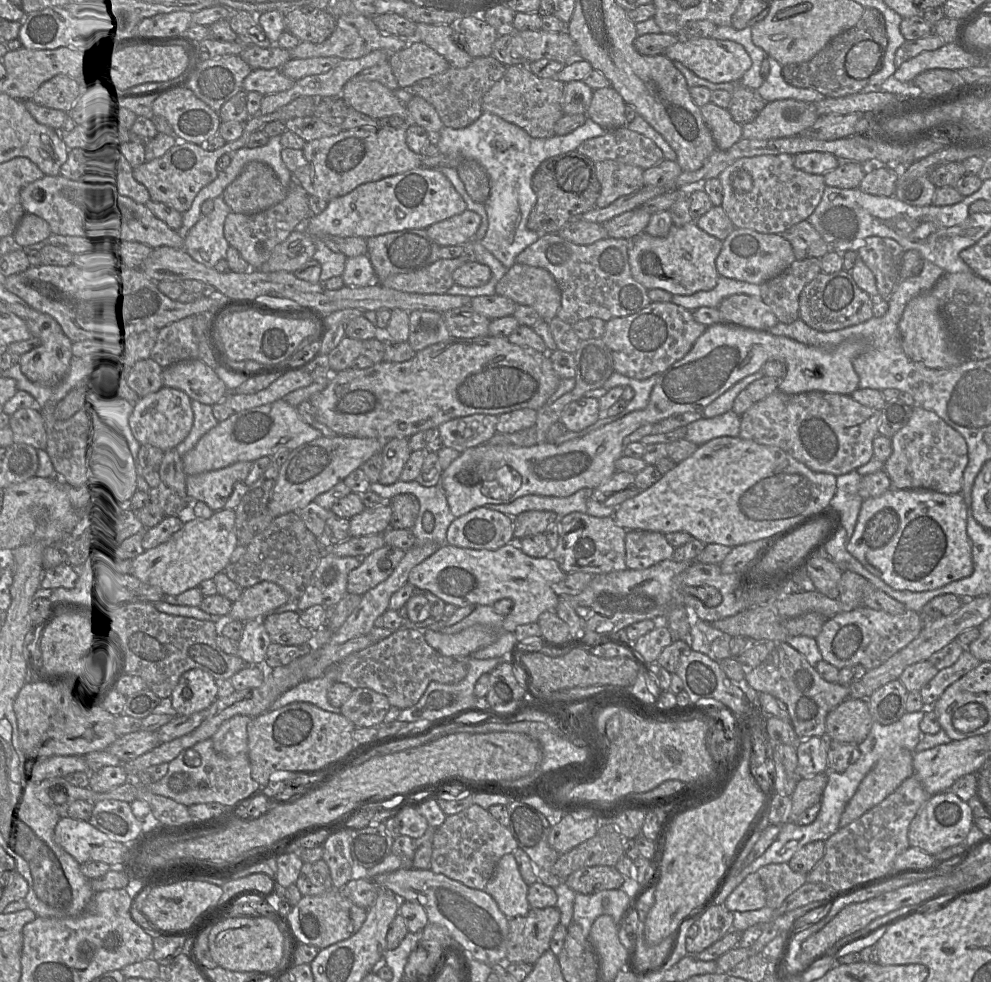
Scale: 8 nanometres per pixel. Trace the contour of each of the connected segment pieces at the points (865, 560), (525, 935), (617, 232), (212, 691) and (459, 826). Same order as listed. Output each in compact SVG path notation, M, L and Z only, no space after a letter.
M891 489L876 497L864 499L857 524L852 536L847 542L847 550L853 555L867 570L883 580L887 585L896 590L927 591L943 587L951 582L969 577L974 571L972 559L972 542L967 533L968 507L960 493L944 494L935 490L908 490Z
M556 907L531 908L525 916L508 918L506 963L534 965L550 949L550 941L560 918Z
M641 207L603 223L608 237L631 240L645 231L652 215Z
M199 668L184 672L171 694L172 706L178 715L206 710L217 698L216 680Z
M472 804L463 811L446 816L434 832L430 870L477 890L484 890L499 859L514 852L517 841L509 827L501 825L487 810Z

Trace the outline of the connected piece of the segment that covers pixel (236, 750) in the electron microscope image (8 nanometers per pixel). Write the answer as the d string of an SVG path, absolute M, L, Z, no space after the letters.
M235 715L224 721L211 737L214 749L227 758L248 755L247 725L251 717Z

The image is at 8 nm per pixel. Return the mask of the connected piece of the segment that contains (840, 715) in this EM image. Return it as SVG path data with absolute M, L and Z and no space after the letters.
M847 699L828 713L825 737L841 743L860 744L872 724L867 699Z

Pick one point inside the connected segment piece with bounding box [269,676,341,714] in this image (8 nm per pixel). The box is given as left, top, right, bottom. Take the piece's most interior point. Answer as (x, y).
(314, 691)

